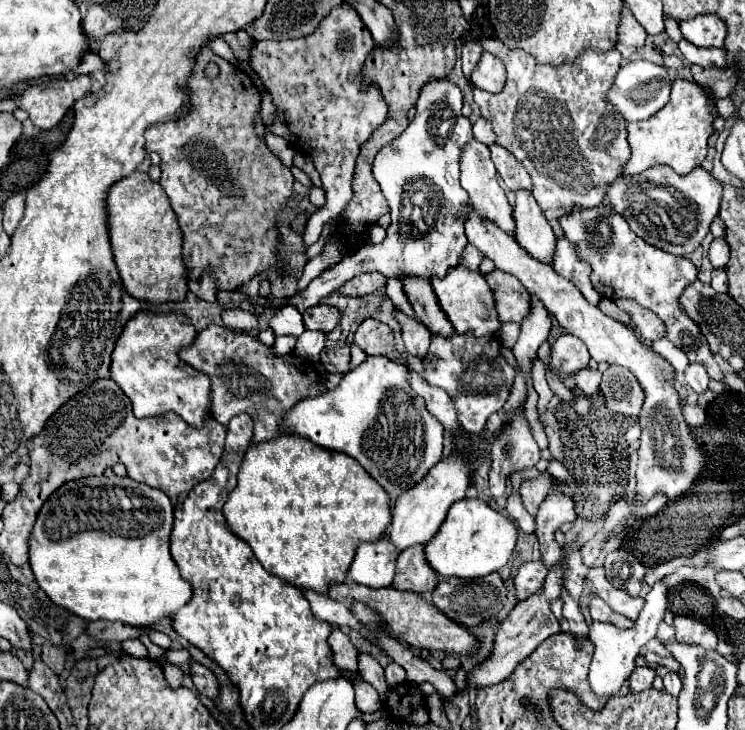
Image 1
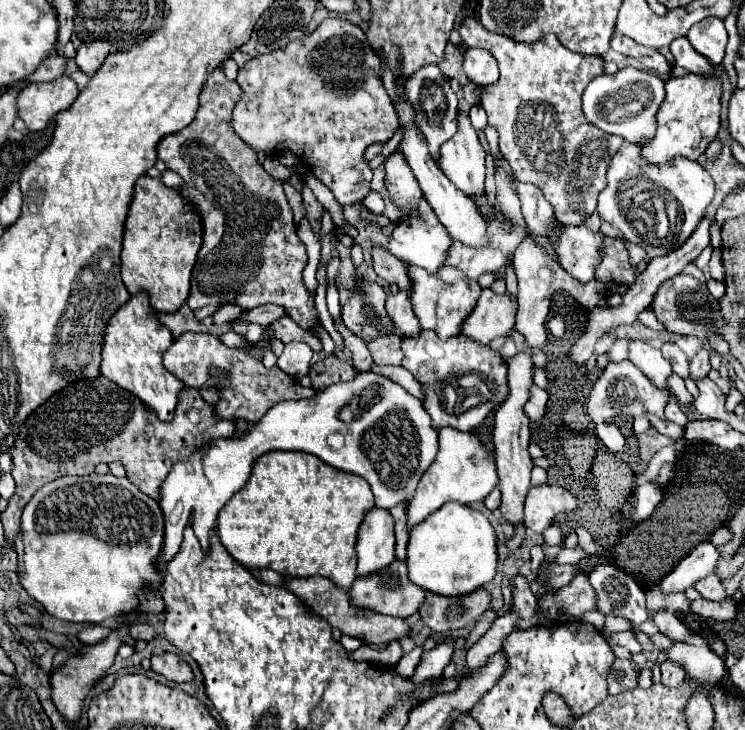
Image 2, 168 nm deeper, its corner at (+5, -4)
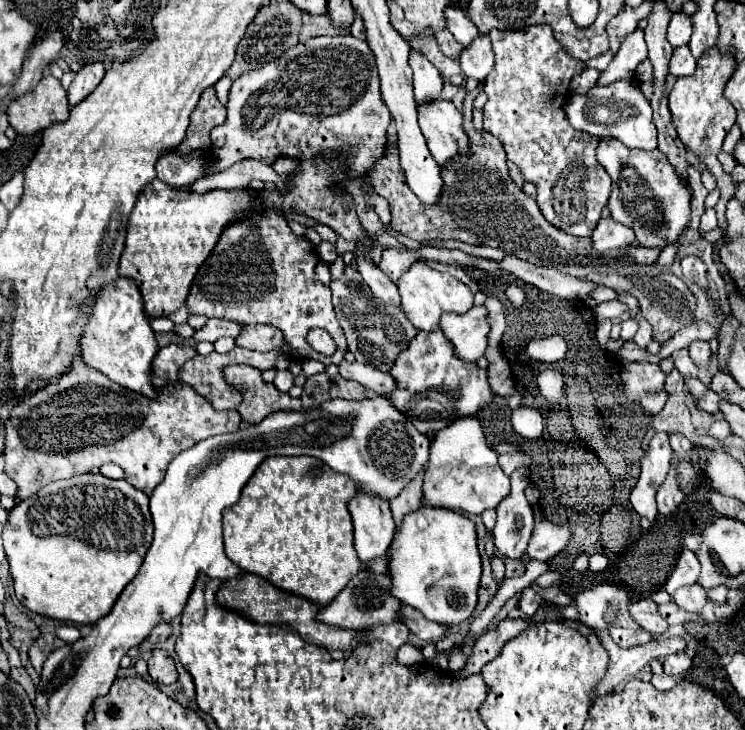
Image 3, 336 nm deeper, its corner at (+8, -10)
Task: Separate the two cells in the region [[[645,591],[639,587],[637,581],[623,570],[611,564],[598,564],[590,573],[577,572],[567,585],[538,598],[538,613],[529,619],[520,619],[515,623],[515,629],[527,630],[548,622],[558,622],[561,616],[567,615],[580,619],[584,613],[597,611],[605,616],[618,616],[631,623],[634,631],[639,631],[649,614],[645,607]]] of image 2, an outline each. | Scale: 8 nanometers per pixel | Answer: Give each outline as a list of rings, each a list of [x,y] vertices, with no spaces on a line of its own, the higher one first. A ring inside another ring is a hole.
[[[598,564],[588,573],[589,583],[596,595],[595,611],[605,616],[618,616],[631,623],[634,631],[639,631],[639,626],[643,624],[649,614],[645,607],[645,591],[639,587],[637,581],[623,570],[611,564]]]
[[[577,572],[567,585],[562,586],[559,590],[554,590],[538,598],[538,613],[529,619],[520,619],[515,623],[515,629],[527,630],[538,625],[548,624],[548,622],[558,622],[561,616],[567,615],[574,619],[580,619],[584,613],[595,611],[596,595],[589,583],[588,573]]]

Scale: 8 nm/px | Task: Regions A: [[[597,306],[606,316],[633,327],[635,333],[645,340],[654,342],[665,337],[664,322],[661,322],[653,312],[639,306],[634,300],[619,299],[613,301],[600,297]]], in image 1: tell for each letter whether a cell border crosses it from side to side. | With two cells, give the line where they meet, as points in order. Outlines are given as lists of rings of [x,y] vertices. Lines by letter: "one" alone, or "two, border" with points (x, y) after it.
A: two, border (615, 301), (615, 304), (629, 315), (633, 326)

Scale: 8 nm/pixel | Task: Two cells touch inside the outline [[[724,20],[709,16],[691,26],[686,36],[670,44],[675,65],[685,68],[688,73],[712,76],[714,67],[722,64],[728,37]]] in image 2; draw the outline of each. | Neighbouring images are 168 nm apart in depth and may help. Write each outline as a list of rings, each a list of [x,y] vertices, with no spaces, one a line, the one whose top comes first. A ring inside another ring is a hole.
[[[709,16],[701,20],[698,24],[691,26],[686,37],[704,59],[709,61],[713,67],[722,64],[725,56],[725,46],[727,46],[728,37],[725,30],[724,20],[721,18]]]
[[[686,36],[674,40],[670,44],[670,50],[674,56],[675,65],[685,68],[691,74],[712,76],[714,67],[692,47]]]

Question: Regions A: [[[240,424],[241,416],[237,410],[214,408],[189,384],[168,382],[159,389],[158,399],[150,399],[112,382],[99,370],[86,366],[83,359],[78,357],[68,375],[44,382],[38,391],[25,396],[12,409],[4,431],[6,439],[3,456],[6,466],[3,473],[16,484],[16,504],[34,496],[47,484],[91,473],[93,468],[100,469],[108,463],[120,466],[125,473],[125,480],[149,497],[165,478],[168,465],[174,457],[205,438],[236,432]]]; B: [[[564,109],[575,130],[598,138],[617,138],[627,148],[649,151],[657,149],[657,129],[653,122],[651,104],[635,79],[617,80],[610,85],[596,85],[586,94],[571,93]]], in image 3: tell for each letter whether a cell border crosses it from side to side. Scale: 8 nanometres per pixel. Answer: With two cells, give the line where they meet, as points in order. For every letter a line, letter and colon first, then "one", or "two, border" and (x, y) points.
A: one
B: one

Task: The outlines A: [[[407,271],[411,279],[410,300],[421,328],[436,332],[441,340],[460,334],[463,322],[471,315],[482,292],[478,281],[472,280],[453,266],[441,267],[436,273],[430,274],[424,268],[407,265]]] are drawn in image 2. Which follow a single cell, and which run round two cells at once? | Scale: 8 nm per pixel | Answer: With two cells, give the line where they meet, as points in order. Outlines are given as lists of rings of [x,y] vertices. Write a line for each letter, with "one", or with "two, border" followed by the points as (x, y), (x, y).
A: one

